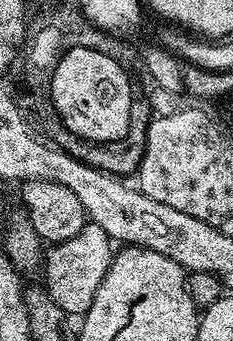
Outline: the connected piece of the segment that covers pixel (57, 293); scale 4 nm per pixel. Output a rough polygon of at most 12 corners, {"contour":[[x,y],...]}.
{"contour":[[91,222],[42,260],[47,299],[83,317],[114,242]]}

